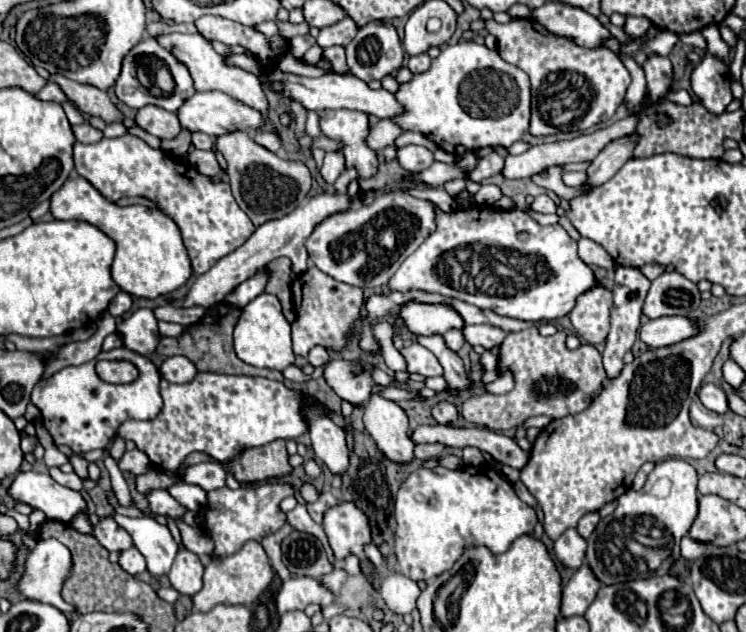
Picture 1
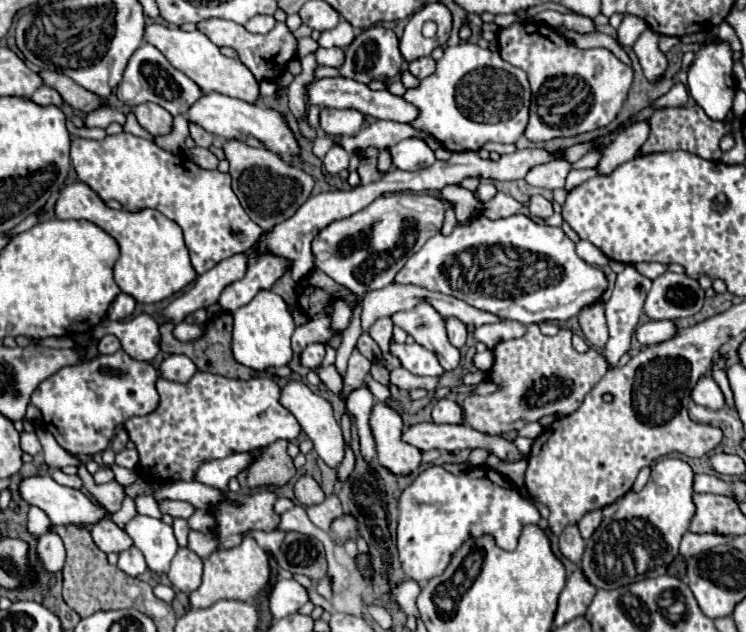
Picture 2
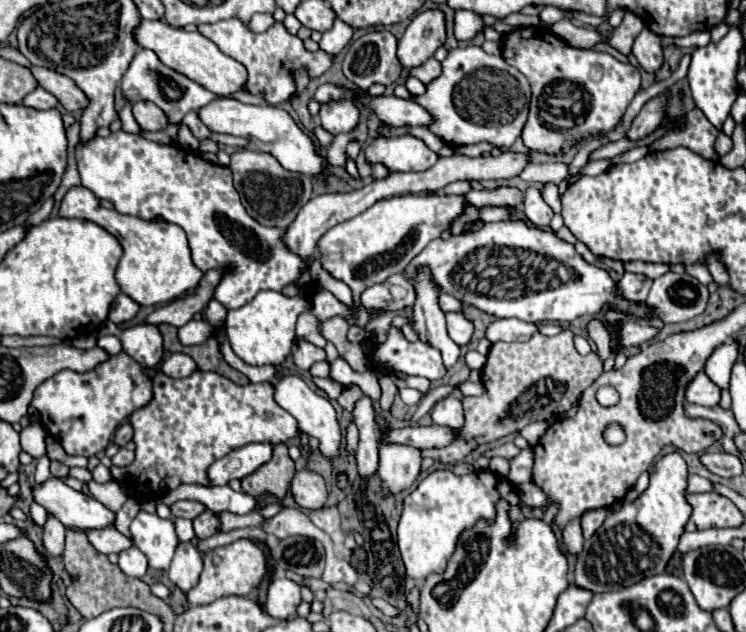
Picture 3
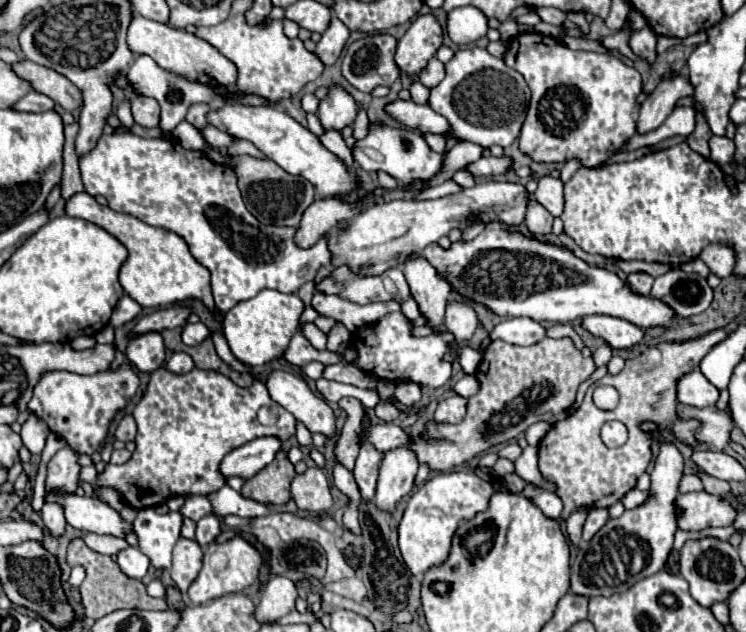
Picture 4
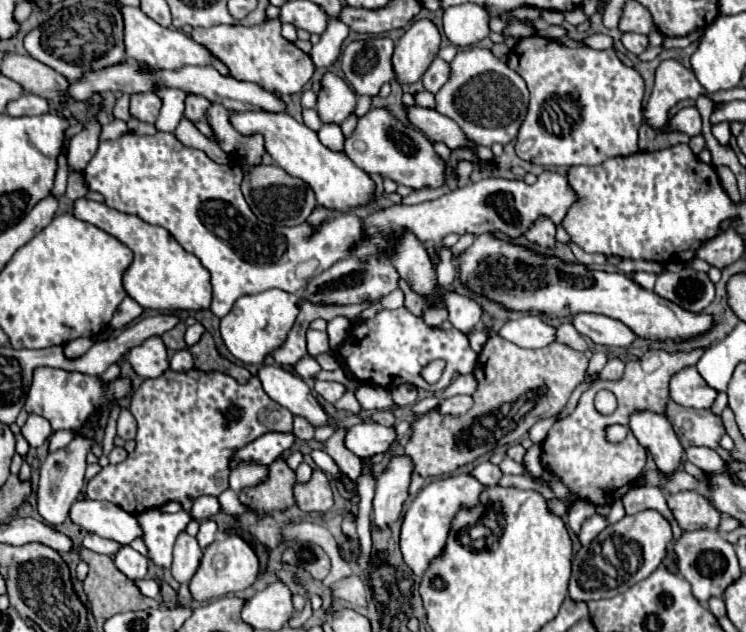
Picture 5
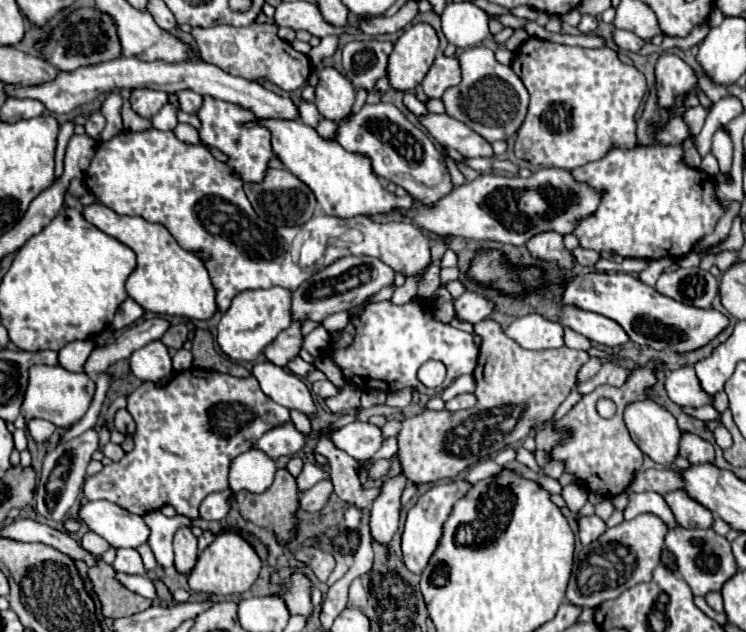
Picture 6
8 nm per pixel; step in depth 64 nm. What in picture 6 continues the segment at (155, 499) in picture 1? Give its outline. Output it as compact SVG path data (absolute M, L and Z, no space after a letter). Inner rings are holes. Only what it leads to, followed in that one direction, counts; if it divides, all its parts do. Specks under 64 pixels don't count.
M232 490L208 494L200 502L200 518L202 520L222 520L228 514L228 510L230 510L230 502L228 502L230 496L234 496Z

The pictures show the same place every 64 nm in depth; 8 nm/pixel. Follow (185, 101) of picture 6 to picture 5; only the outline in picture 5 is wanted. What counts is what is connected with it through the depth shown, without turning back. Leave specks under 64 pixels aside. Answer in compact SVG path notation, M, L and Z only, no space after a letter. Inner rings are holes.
M188 96L188 104L186 104L184 116L186 116L190 122L206 120L208 108L210 108L210 102L208 102L206 98L200 98L200 96Z

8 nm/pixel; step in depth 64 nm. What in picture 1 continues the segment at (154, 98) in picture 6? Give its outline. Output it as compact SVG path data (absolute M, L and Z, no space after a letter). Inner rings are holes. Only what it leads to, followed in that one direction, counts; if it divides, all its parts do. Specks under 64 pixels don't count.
M152 106L140 108L136 116L136 124L146 132L158 136L160 140L172 140L180 134L180 122L176 114L162 108L152 108Z

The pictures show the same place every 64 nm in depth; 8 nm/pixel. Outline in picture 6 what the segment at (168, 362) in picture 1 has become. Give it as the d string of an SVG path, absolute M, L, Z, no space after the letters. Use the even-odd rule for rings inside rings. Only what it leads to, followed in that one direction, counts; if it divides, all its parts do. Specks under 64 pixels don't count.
M184 348L178 350L178 352L174 354L174 358L172 358L172 366L174 366L176 372L192 368L192 354L190 354L188 350L184 350Z

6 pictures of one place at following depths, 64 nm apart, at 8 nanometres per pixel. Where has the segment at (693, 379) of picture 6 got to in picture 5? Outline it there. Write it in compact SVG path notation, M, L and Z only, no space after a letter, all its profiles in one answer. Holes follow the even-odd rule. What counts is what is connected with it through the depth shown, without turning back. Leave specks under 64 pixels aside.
M684 368L670 380L670 394L672 400L686 406L686 408L710 408L716 400L716 390L710 388L698 370Z

